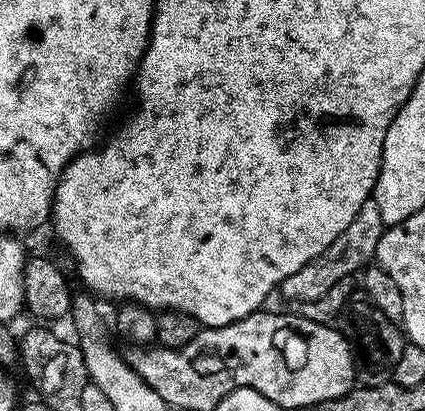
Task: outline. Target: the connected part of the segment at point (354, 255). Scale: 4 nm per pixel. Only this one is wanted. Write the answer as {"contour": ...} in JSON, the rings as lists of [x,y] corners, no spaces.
{"contour":[[[374,198],[367,199],[365,205],[361,205],[361,213],[357,213],[357,217],[353,217],[349,229],[345,229],[341,233],[341,237],[337,237],[337,241],[333,241],[333,245],[329,245],[329,249],[325,249],[325,253],[321,253],[316,259],[309,261],[309,265],[297,269],[297,273],[293,273],[293,277],[285,277],[285,281],[277,289],[278,294],[280,296],[283,294],[285,298],[291,299],[290,301],[295,303],[317,301],[317,297],[321,297],[330,287],[337,285],[337,281],[362,272],[374,260],[377,241],[381,241],[384,230],[381,213],[377,209]]]}

